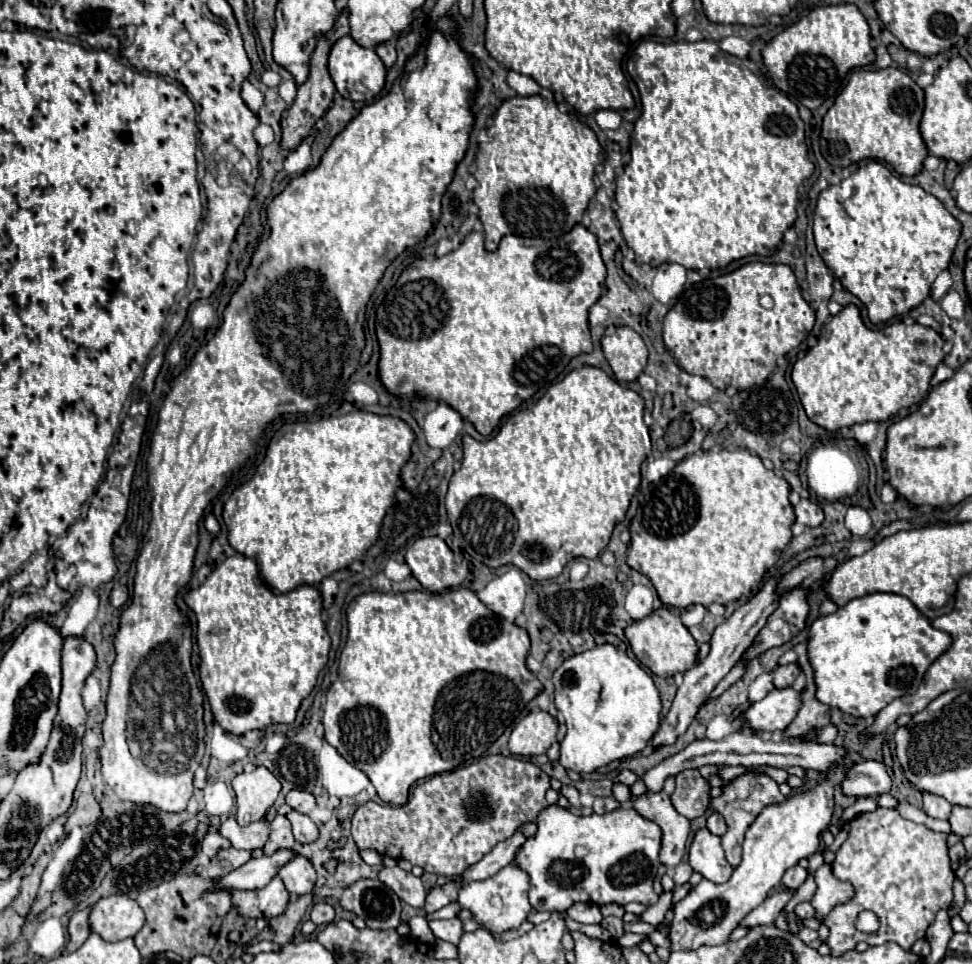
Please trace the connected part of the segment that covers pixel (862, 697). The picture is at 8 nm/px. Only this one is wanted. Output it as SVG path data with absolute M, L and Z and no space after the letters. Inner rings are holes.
M866 594L862 598L850 600L844 608L838 608L830 616L816 618L810 624L810 640L808 640L808 656L814 668L816 678L816 698L832 708L840 708L846 714L854 716L876 716L884 706L888 706L894 698L904 694L914 694L930 668L930 664L950 648L950 634L936 630L928 618L914 608L914 604L906 596L898 594Z

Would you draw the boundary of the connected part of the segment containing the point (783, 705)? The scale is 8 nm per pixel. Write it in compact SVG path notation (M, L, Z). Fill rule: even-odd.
M774 688L760 702L750 704L744 710L744 724L754 732L774 732L784 730L790 720L798 714L798 704L802 704L802 690Z

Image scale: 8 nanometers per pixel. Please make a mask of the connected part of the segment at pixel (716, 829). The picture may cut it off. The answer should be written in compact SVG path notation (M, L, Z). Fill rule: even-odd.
M710 814L708 822L706 822L706 828L708 828L712 834L722 836L722 834L726 832L726 822L724 822L724 818L722 818L720 814Z

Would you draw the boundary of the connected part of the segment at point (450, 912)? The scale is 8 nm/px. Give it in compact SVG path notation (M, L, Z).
M454 902L454 904L448 904L448 906L440 908L438 912L426 914L426 920L438 920L438 918L454 918L454 916L458 914L458 910L460 910L460 906L458 906L458 902Z

